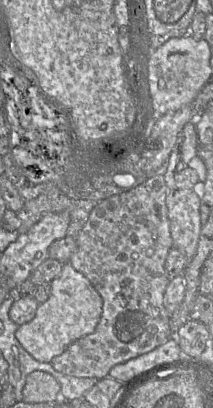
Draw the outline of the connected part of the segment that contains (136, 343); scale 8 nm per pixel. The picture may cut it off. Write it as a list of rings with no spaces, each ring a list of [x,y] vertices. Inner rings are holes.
[[[154,174],[129,191],[99,201],[77,235],[77,247],[69,263],[91,282],[100,294],[103,307],[93,333],[70,344],[51,361],[54,369],[66,375],[102,379],[111,368],[164,344],[172,336],[170,318],[164,306],[164,295],[170,281],[165,260],[173,247],[167,206],[167,187],[163,174]]]

